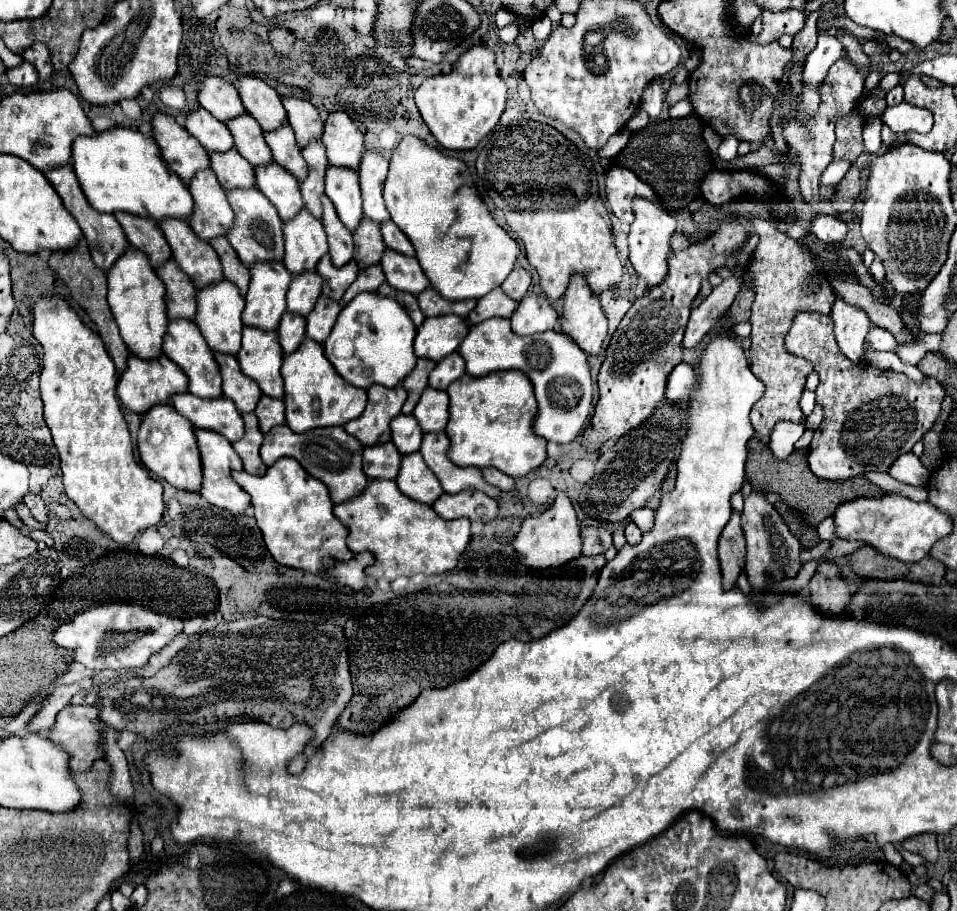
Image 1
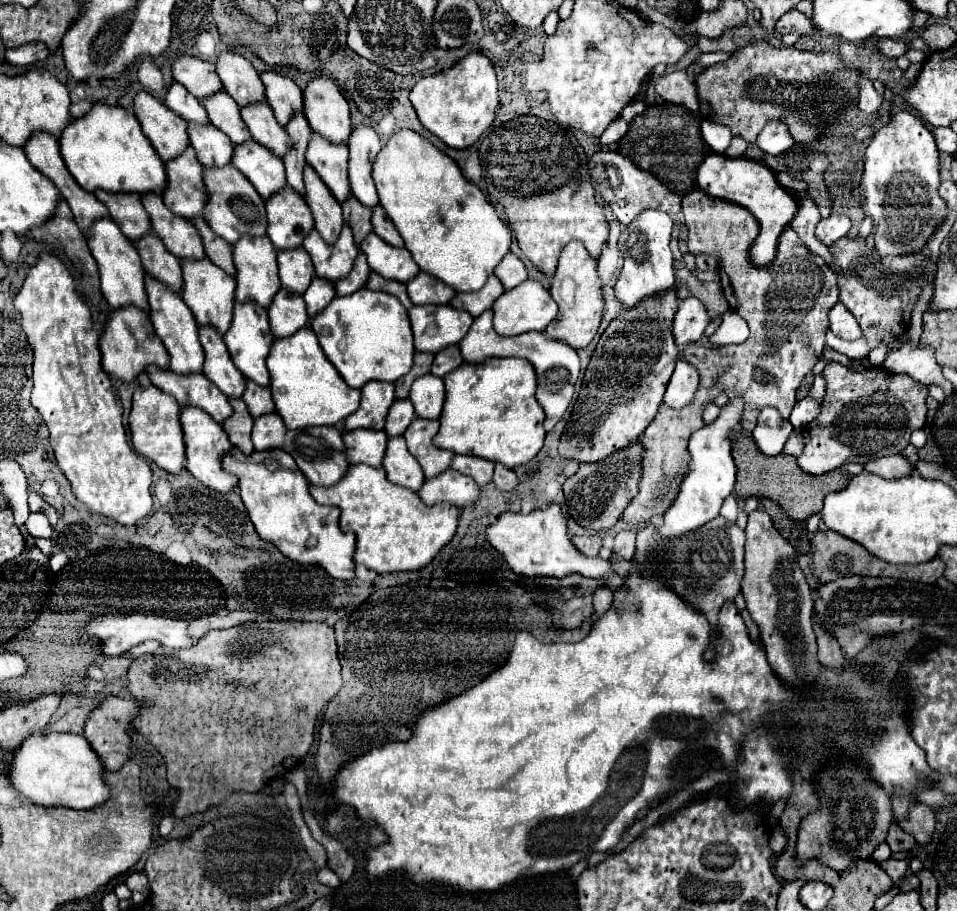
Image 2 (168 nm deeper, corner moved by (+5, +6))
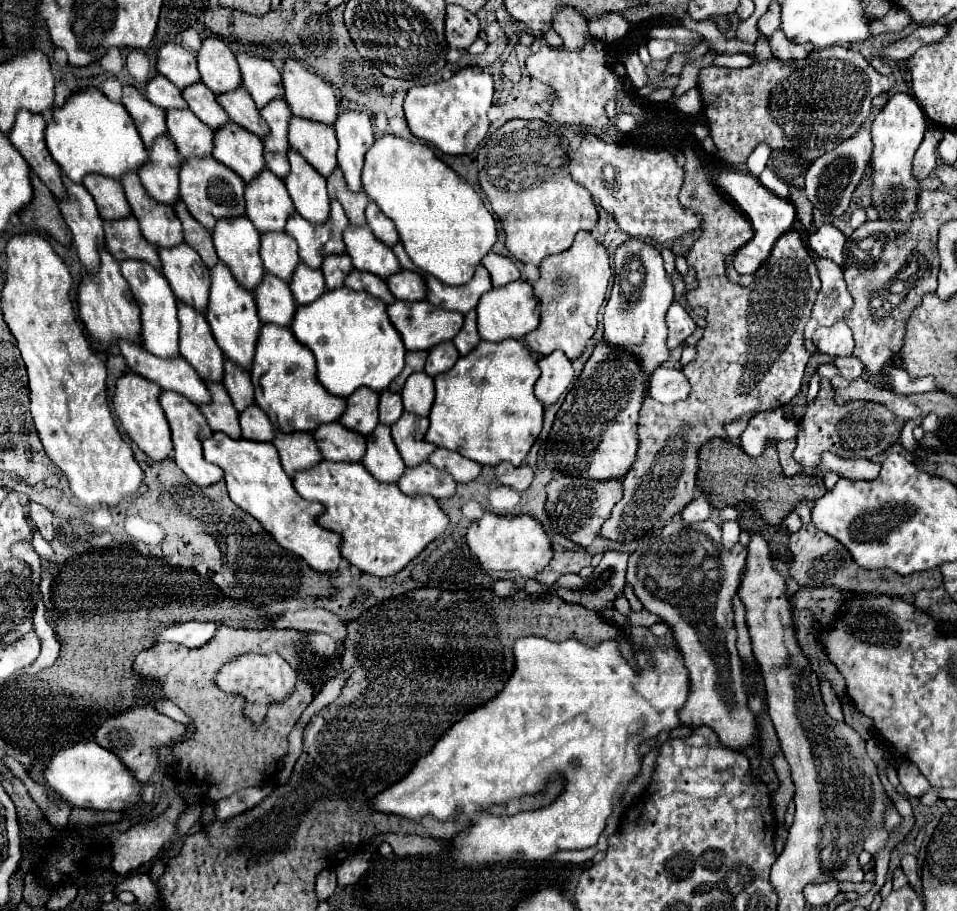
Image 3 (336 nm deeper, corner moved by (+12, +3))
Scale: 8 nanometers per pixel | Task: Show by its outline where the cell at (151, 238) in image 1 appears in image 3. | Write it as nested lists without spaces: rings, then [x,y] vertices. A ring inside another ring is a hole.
[[[84,177],[82,185],[94,197],[98,213],[104,221],[114,221],[130,215],[130,205],[124,197],[120,181],[108,181],[108,177]]]

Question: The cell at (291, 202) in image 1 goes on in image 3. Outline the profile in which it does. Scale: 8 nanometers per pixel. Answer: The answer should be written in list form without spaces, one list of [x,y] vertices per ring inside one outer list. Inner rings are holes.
[[[228,123],[224,129],[214,131],[212,157],[238,173],[246,183],[250,183],[266,167],[260,137],[248,133],[236,123]]]

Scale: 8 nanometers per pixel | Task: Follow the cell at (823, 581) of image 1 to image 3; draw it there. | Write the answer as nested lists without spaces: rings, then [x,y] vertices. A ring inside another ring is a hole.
[[[822,681],[822,699],[824,699],[824,707],[826,707],[826,713],[830,717],[834,717],[834,713],[842,713],[842,707],[840,707],[840,701],[836,697],[836,693],[832,691],[832,687],[828,687],[830,683],[828,681]]]

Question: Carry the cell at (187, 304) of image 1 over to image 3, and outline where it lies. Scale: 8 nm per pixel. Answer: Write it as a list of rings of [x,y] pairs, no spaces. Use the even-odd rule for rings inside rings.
[[[128,215],[126,219],[120,221],[106,221],[104,233],[106,233],[104,235],[106,249],[114,255],[116,261],[140,259],[140,261],[148,261],[152,267],[160,271],[158,249],[142,237],[136,217]]]

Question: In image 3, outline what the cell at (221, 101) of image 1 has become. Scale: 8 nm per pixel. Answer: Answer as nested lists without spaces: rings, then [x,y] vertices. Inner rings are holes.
[[[166,43],[160,47],[156,67],[158,73],[162,73],[168,81],[172,81],[178,89],[184,89],[200,81],[194,53],[176,43]]]

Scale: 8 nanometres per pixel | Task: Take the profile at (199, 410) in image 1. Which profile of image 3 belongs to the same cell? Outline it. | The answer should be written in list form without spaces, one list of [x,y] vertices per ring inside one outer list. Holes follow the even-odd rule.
[[[120,341],[120,351],[128,363],[128,367],[158,383],[162,389],[176,391],[184,397],[188,397],[194,405],[204,405],[210,401],[210,393],[206,389],[204,379],[184,361],[184,357],[152,357],[142,345],[132,345],[130,341]]]

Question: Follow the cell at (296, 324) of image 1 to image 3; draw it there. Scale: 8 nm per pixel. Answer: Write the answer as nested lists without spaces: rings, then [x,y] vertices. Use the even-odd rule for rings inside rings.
[[[264,273],[260,287],[254,289],[254,301],[262,323],[274,323],[282,327],[290,325],[296,311],[296,303],[286,281]]]

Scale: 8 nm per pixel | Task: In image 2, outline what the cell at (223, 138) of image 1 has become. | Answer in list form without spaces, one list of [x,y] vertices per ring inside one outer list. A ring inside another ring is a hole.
[[[179,82],[171,84],[171,88],[165,96],[165,104],[187,122],[195,122],[195,124],[203,124],[203,126],[211,124],[203,104],[193,94],[189,94]]]

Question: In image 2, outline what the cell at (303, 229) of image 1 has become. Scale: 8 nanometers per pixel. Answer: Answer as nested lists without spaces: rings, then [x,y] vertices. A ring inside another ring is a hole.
[[[289,186],[267,200],[267,222],[267,236],[277,250],[301,248],[307,234],[315,228],[307,202]]]

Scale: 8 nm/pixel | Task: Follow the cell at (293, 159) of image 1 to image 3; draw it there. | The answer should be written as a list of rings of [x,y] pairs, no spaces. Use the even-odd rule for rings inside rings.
[[[238,87],[236,91],[228,91],[222,95],[216,95],[216,101],[222,105],[222,109],[228,113],[228,117],[242,125],[244,129],[252,131],[258,137],[264,137],[268,133],[266,121],[260,117],[256,103],[252,101],[250,93],[244,87]]]

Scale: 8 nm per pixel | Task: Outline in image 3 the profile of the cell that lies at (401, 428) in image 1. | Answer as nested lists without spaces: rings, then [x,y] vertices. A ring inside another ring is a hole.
[[[388,389],[382,391],[382,393],[380,393],[378,411],[380,411],[380,423],[384,423],[384,425],[396,423],[398,417],[404,413],[400,393],[392,393],[392,391],[388,391]]]

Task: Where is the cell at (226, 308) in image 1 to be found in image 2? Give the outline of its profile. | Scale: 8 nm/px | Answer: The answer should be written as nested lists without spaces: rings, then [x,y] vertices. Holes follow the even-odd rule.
[[[209,258],[197,260],[197,262],[187,262],[181,260],[183,266],[183,300],[191,308],[195,320],[199,326],[213,326],[221,336],[225,330],[231,328],[231,318],[233,318],[233,306],[235,306],[235,278],[219,270]]]

